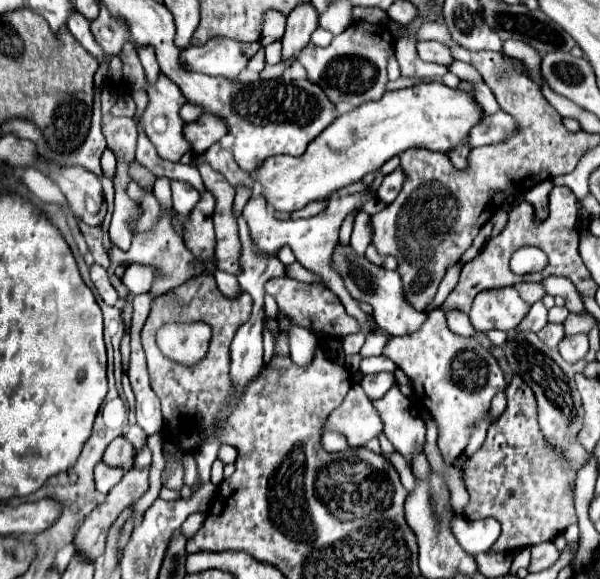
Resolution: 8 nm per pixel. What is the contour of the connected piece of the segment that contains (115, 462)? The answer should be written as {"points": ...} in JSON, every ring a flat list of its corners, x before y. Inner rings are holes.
{"points":[[124,437,114,439,106,453,104,453,104,463,110,467,118,467,122,471,130,471,134,467,134,451,132,447,128,447,128,443,124,443]]}

